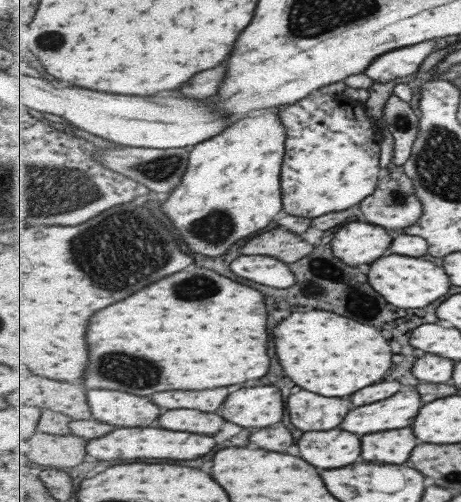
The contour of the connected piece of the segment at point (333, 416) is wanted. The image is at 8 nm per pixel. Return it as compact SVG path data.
M299 391L287 399L289 415L297 429L329 431L339 427L351 411L349 401L323 397L311 391Z

